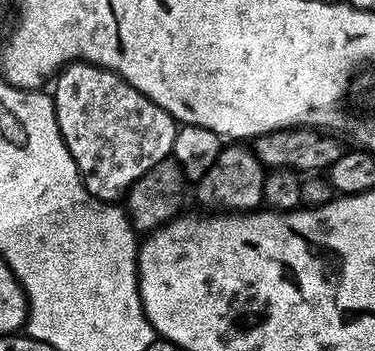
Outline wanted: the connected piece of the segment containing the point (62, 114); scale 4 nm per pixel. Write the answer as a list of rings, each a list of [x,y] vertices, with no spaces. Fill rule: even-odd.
[[[69,63],[54,80],[54,98],[58,129],[62,133],[62,141],[66,141],[66,149],[70,149],[70,157],[74,157],[74,165],[78,165],[82,181],[86,189],[94,197],[105,199],[107,203],[116,203],[127,196],[128,191],[158,161],[169,158],[174,145],[174,137],[178,124],[166,109],[154,105],[150,97],[138,93],[134,85],[127,83],[121,75],[115,75],[105,67],[96,67],[93,63]]]

